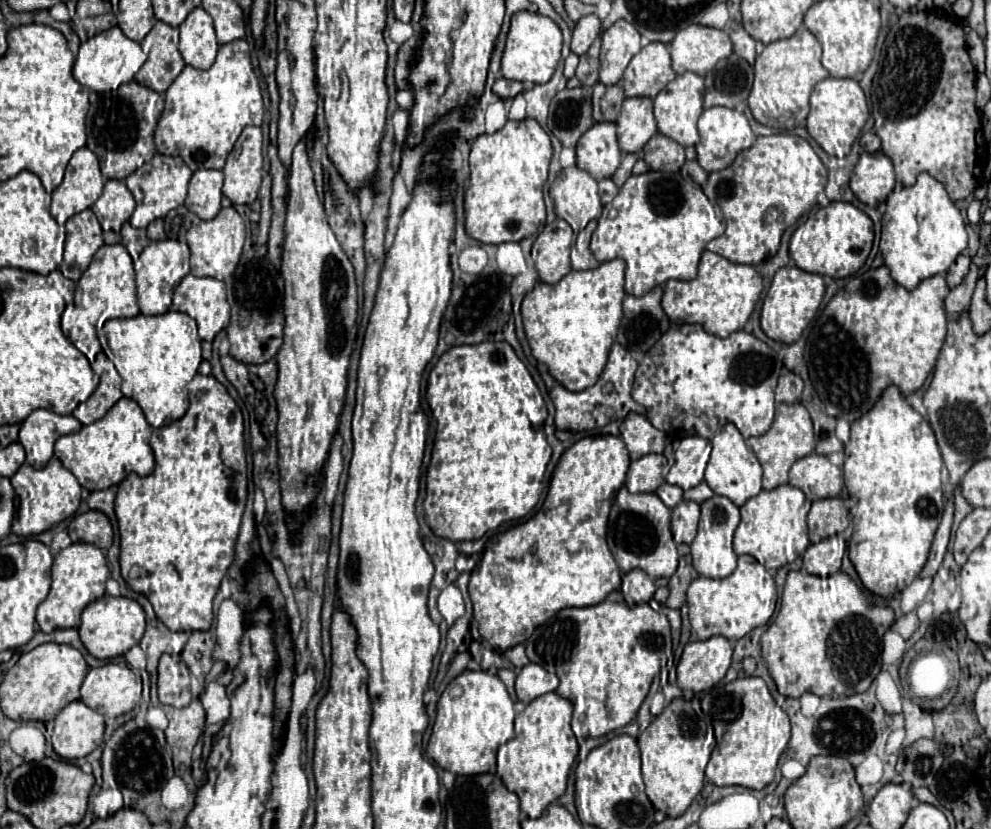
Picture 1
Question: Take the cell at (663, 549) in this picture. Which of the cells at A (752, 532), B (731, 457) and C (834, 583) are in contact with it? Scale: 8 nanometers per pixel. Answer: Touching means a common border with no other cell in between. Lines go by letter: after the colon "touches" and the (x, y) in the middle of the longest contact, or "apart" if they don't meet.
A: apart
B: apart
C: apart

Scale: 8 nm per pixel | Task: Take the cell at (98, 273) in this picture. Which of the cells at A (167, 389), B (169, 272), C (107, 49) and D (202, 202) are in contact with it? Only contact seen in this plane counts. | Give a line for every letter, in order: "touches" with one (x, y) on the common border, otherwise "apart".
A: touches (106, 321)
B: touches (135, 286)
C: apart
D: apart

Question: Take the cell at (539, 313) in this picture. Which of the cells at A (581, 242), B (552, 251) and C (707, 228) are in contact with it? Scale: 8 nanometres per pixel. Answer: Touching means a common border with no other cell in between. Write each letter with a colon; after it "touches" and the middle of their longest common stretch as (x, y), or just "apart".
A: touches (586, 269)
B: touches (557, 282)
C: touches (623, 272)

